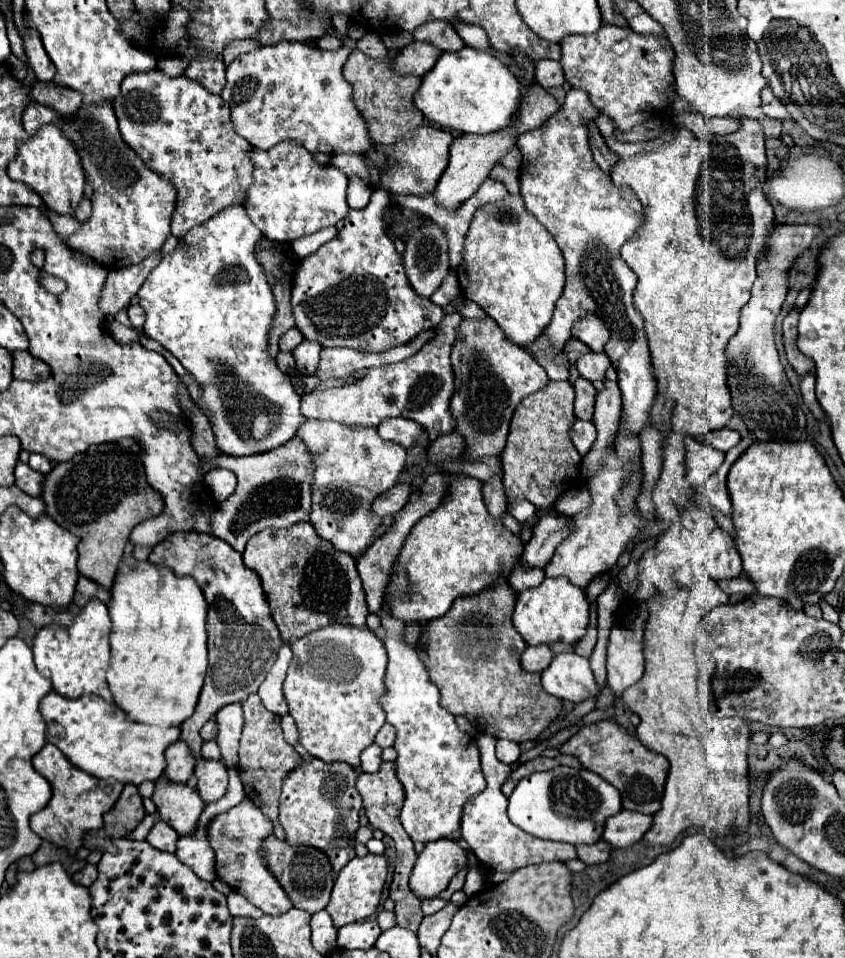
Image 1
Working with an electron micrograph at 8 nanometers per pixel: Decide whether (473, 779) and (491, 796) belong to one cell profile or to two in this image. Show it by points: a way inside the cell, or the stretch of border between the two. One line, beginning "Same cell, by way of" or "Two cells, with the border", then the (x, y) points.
Two cells, with the border (460, 821), (464, 805), (468, 802), (468, 799), (480, 794), (486, 788), (486, 780), (484, 779), (481, 766), (480, 750), (475, 740)

